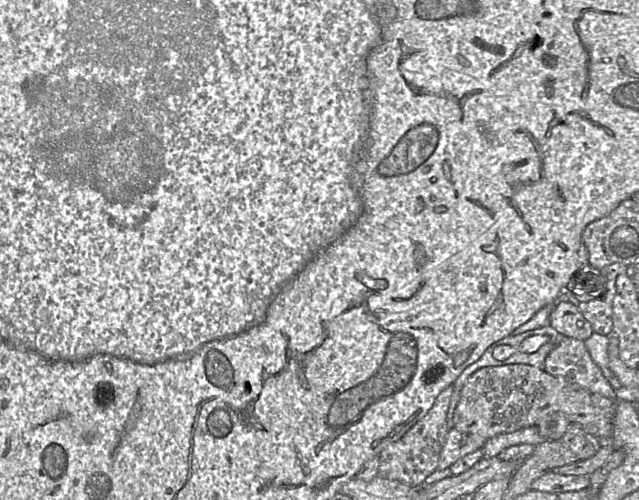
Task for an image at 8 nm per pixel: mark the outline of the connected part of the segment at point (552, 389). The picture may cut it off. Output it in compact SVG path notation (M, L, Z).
M528 364L488 366L478 369L466 380L454 411L453 427L488 440L498 434L535 426L544 417L562 412L571 424L580 425L597 438L611 437L617 404L617 399L603 397Z

